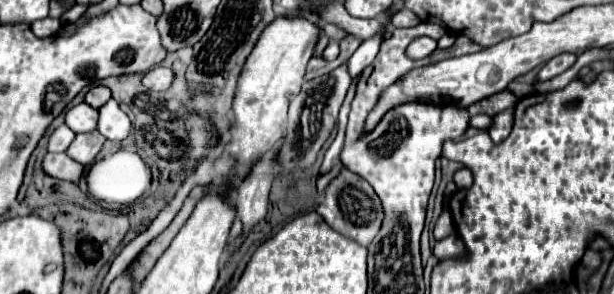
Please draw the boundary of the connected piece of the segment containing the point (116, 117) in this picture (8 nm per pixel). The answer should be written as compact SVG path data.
M110 99L102 109L98 109L98 131L110 141L124 141L130 135L132 123L128 115L118 107L114 99Z

